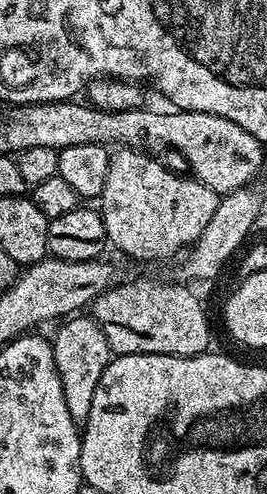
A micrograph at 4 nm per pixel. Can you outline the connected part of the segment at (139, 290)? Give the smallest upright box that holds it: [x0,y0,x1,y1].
[90,279,210,357]

